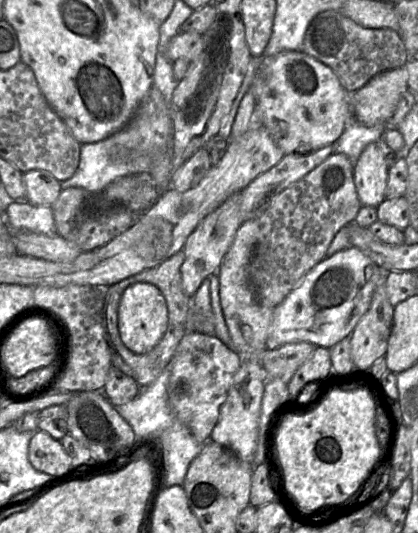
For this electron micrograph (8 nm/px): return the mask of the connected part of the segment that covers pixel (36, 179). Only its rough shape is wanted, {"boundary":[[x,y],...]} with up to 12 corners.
{"boundary":[[46,170],[23,173],[26,199],[52,207],[62,188]]}

